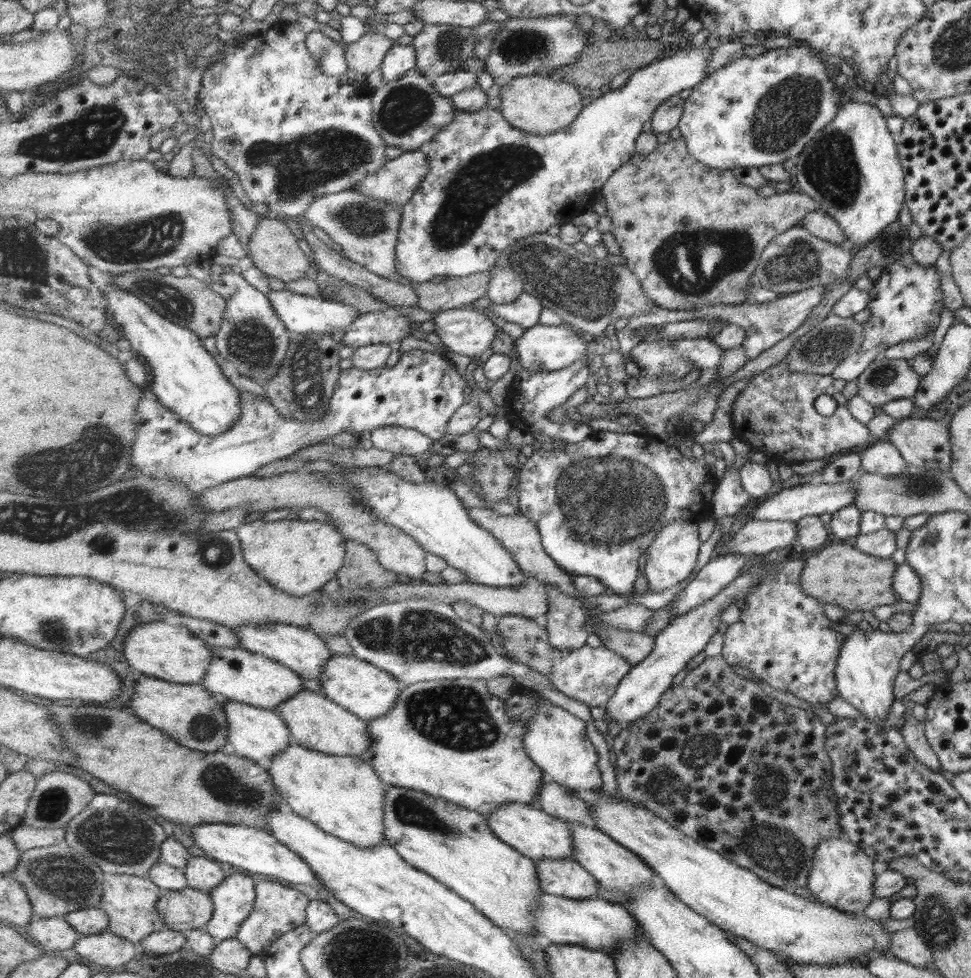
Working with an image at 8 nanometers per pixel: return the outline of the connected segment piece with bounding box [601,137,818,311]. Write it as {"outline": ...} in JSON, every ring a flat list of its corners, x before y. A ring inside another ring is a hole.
{"outline":[[679,137,677,140,668,141,665,144,660,144,652,154,639,155,637,153,629,162,626,162,625,165,614,172,614,176,603,185,601,192,606,203,607,214,611,220,609,230,614,234,615,240,621,245,621,255,625,260,624,264,636,274,646,294,653,298,659,307,678,311,690,311,694,308,710,307,717,303,735,306,745,302,747,292,751,291,756,284,752,274,766,243,775,238,784,237,787,230,794,227,805,214,812,210,818,210,815,201,812,201,806,194,801,193,793,187,785,192,774,193,767,197,757,195,754,187,749,187,734,177,732,169,717,169,698,162,691,155,687,140,682,137]]}

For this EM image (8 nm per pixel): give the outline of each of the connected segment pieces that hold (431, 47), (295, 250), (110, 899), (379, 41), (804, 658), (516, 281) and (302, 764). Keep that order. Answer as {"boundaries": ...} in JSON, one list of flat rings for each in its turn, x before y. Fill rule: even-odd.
{"boundaries":[[[446,23,424,25,423,31,417,34,412,41,412,46,417,51,416,68,427,79,431,81,437,80,443,74,458,70,471,57,475,58,475,46,479,42,481,42,481,38,477,41,477,38,473,36,471,27,461,27]],[[276,215,262,217,255,234,250,238,248,248,250,248,248,254,252,256,252,263,256,268,265,275,270,274,285,282,305,278,307,270,309,270,309,264,312,262,312,259,305,256,303,250,299,248,297,236]],[[106,873,102,887,103,894,99,907,110,915,110,930,113,933,140,945,150,934,166,928,166,922,158,909,162,888,149,877]],[[368,32,359,42,345,45,349,69,364,76,382,70,385,57,394,47,395,43,387,36]],[[781,556,778,562,773,564,765,560,758,564,764,574,743,598,745,603,738,622,727,626,722,635,722,649,719,655,731,665,737,664,741,668,746,668,775,690,789,692,795,698,812,705,829,702,838,696,834,668,840,644,846,636,838,634,831,628,831,622,823,615,823,602,807,596,800,589,800,574,805,566,804,558,795,560]],[[495,266,491,270,492,279,489,283,488,298,497,304,509,304,515,302,526,290,526,284,510,268]],[[295,741,278,755,268,770,293,813,360,847,385,842,386,794,390,785,379,778,373,765,361,757,325,754]]]}

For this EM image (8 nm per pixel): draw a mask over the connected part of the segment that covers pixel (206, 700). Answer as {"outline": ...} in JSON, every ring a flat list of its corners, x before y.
{"outline":[[149,675,139,677,127,709,151,726,169,734,183,746,214,753,229,744,230,721,222,707,223,698,197,685,167,682]]}

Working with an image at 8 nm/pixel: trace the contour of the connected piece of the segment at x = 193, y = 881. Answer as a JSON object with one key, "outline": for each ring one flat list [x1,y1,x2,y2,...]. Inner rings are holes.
{"outline":[[198,855,190,858,185,872,188,886,209,894,226,880,223,866,219,864,221,863,208,856,199,857]]}

